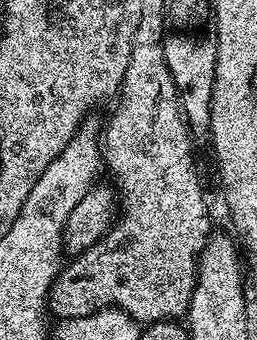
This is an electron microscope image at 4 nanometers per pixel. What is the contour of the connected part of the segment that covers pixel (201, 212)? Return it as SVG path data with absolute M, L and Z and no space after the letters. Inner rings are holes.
M137 20L137 28L133 32L133 44L129 52L129 68L125 68L123 85L117 94L120 102L115 106L115 115L107 122L107 131L102 131L102 161L111 169L113 185L117 191L118 214L111 224L106 236L93 248L89 248L83 254L74 255L60 269L59 275L55 278L55 283L51 285L51 293L47 296L47 309L52 315L55 314L59 320L89 316L99 310L106 310L107 307L114 307L116 310L123 310L135 323L150 324L153 322L170 322L179 320L186 315L191 297L195 291L195 277L199 271L199 254L203 251L203 245L213 232L211 227L211 214L207 211L207 198L203 195L203 182L199 179L199 172L195 168L195 156L191 152L191 141L193 135L187 128L187 123L183 120L183 110L179 106L179 93L173 84L173 76L169 76L169 64L165 64L165 52L163 51L163 41L159 39L159 26L151 26L151 22L141 22Z

